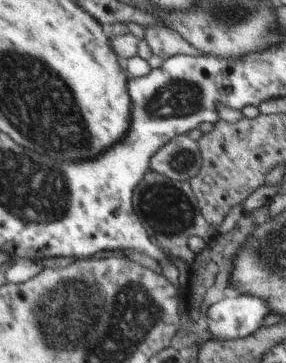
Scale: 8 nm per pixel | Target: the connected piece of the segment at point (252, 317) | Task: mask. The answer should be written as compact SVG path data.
M229 290L226 298L208 307L206 313L208 317L208 330L210 330L210 334L214 336L214 339L222 342L243 339L249 334L260 331L262 328L261 322L269 313L268 306L266 306L263 300Z

